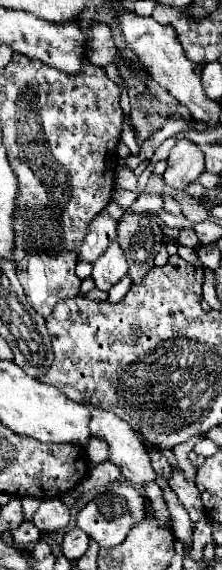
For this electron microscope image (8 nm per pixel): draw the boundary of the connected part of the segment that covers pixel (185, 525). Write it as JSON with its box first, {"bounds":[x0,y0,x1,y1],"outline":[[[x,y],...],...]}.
{"bounds":[164,487,193,551],"outline":[[[164,487],[164,501],[168,503],[176,537],[184,543],[184,551],[190,551],[190,547],[192,547],[193,528],[189,514],[180,505],[178,497],[170,489],[166,489],[166,487]]]}

